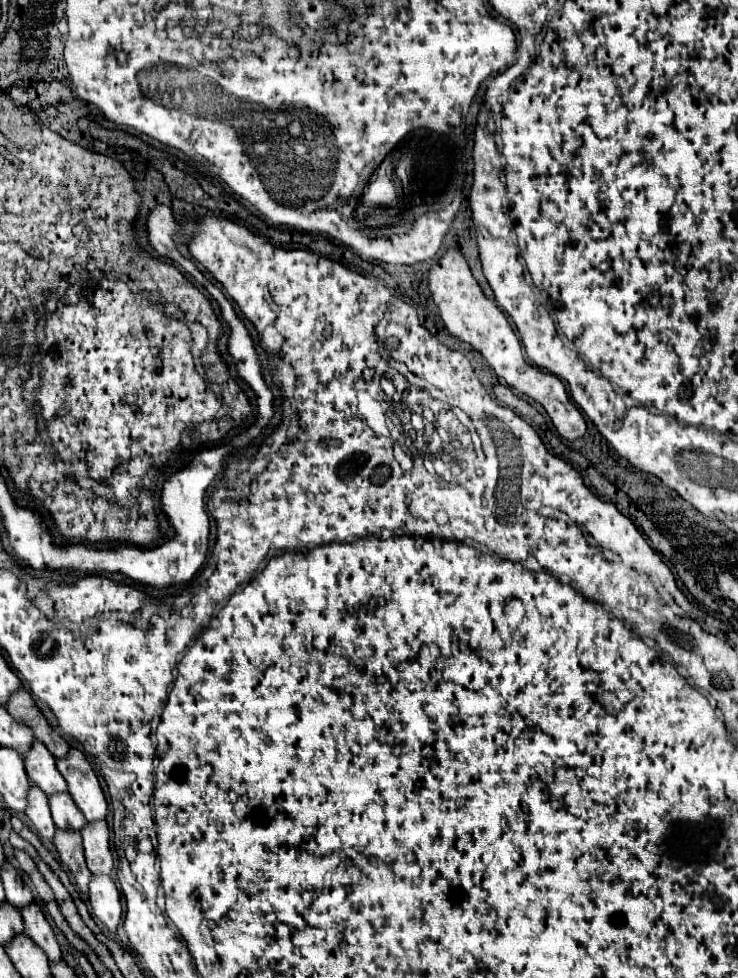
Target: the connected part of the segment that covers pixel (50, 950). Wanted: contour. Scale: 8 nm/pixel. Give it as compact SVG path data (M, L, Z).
M31 902L29 906L25 906L21 910L23 922L25 922L25 934L29 938L35 940L35 944L39 944L49 960L61 960L61 950L59 950L59 942L55 938L55 932L51 928L51 924L47 922L41 906L37 902Z

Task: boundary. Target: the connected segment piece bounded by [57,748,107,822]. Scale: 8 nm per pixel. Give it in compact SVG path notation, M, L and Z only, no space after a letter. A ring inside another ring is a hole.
M69 748L69 754L65 754L65 758L57 758L57 770L65 778L67 790L85 818L89 822L103 820L107 814L107 802L99 778L87 762L85 754L77 748Z

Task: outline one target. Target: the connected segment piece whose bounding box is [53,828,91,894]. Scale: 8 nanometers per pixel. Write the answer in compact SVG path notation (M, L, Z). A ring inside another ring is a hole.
M55 828L55 836L53 836L53 844L59 852L59 860L63 866L67 866L79 886L79 890L85 894L91 874L87 870L85 864L85 856L83 856L83 844L81 844L81 834L75 830L61 830Z

